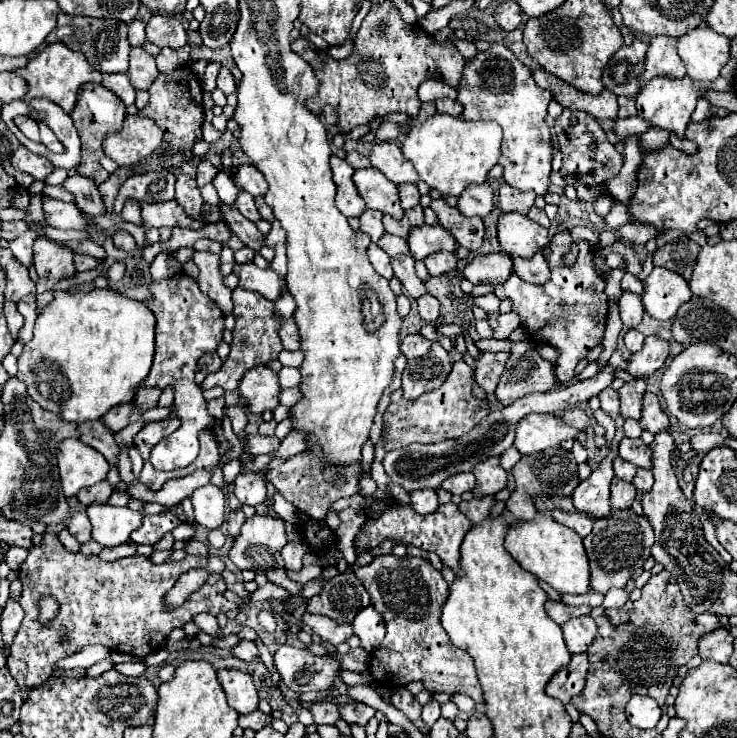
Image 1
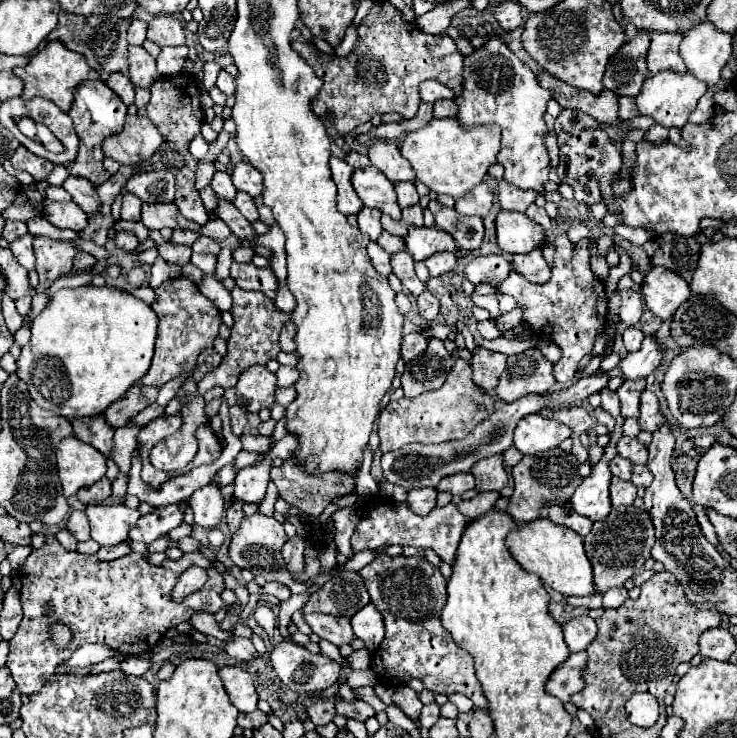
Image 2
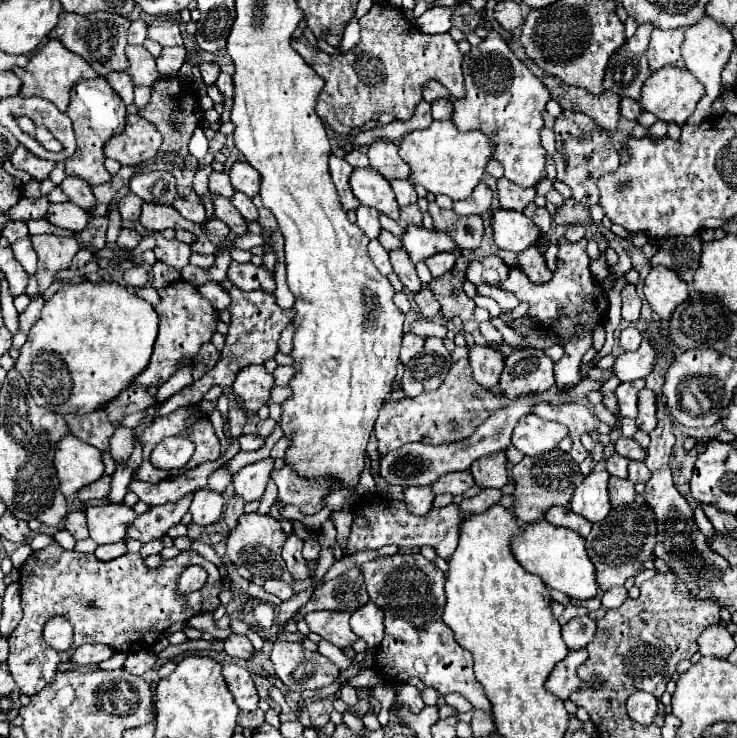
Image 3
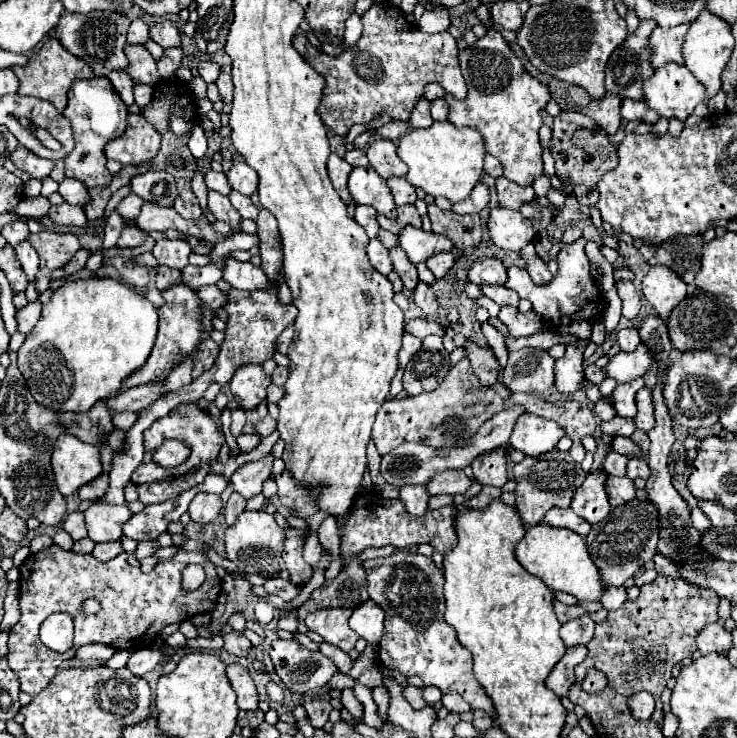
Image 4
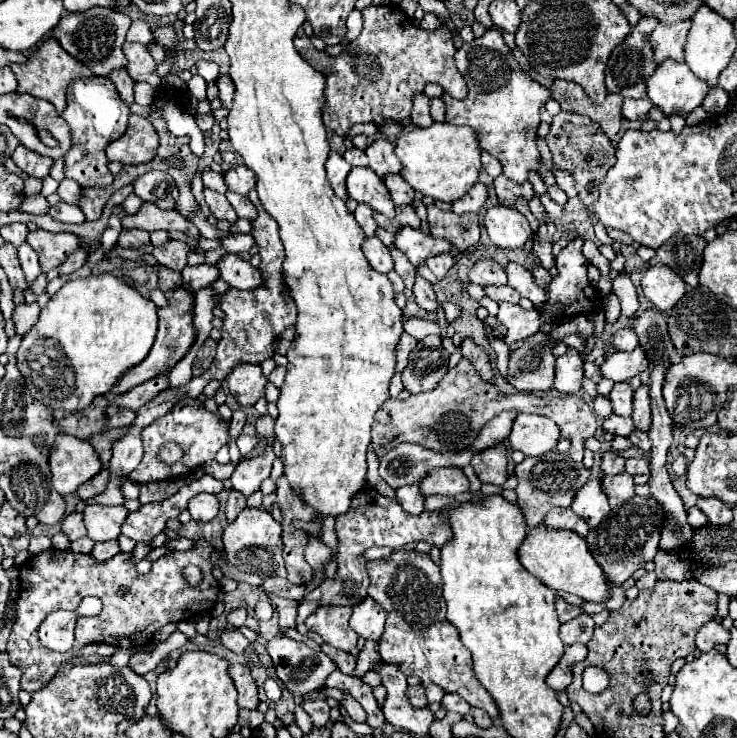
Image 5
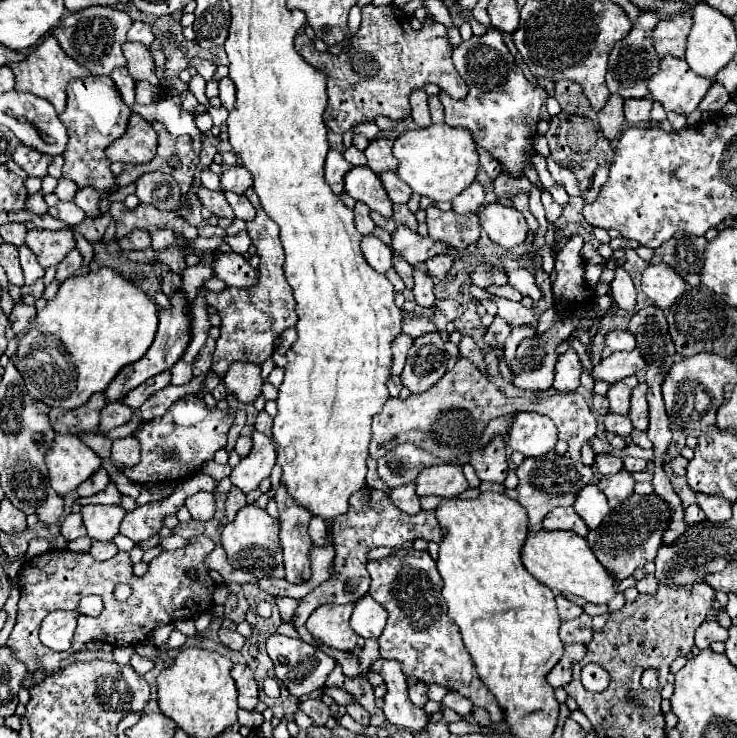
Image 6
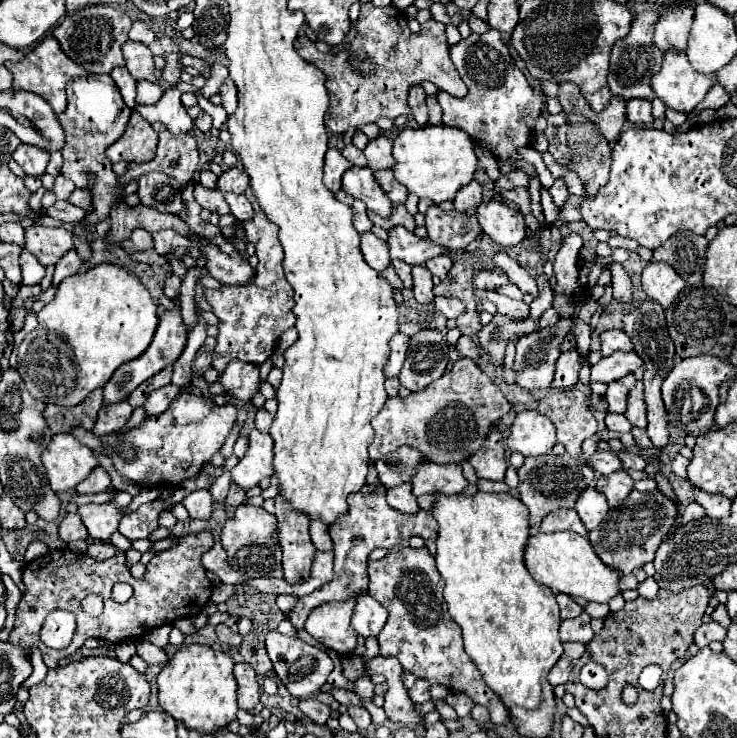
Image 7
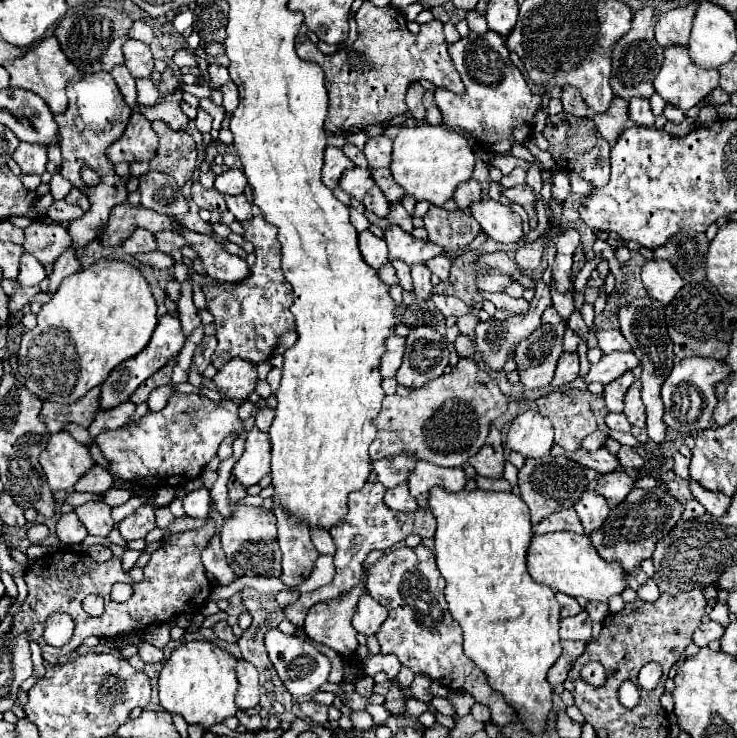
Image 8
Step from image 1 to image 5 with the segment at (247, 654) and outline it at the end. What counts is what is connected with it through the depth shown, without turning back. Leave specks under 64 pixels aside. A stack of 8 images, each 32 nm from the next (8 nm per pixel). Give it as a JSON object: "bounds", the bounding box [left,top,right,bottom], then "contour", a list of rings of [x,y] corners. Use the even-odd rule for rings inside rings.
{"bounds":[222,630,248,654],"contour":[[[222,630],[222,644],[232,650],[234,654],[244,654],[244,650],[248,648],[248,638],[238,632],[238,630]]]}

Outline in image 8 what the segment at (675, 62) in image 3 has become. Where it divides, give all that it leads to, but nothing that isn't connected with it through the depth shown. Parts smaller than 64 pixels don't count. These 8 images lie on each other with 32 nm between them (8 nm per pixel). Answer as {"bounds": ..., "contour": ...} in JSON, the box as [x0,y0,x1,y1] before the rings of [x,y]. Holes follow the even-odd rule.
{"bounds":[656,2,698,48],"contour":[[[692,2],[688,6],[674,8],[670,12],[660,14],[660,18],[656,22],[656,42],[662,48],[670,46],[670,44],[676,44],[676,46],[686,46],[688,44],[688,36],[690,36],[696,6],[698,4]]]}

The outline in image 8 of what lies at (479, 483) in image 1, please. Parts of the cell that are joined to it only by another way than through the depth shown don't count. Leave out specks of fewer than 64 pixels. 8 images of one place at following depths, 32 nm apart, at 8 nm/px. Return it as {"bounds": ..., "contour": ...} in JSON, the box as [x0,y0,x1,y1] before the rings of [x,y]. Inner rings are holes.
{"bounds":[470,426,504,478],"contour":[[[490,426],[490,434],[486,438],[486,444],[480,448],[476,456],[472,456],[470,464],[476,468],[478,476],[484,478],[502,478],[504,474],[504,444],[502,434],[496,426]]]}

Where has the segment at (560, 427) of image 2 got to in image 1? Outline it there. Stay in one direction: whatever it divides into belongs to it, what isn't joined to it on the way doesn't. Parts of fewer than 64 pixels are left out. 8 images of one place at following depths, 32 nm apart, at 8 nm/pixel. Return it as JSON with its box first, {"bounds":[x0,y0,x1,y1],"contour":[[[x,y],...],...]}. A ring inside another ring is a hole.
{"bounds":[514,414,578,454],"contour":[[[528,414],[516,428],[514,446],[520,454],[534,454],[558,446],[568,438],[576,438],[578,434],[576,428],[568,426],[554,414]]]}

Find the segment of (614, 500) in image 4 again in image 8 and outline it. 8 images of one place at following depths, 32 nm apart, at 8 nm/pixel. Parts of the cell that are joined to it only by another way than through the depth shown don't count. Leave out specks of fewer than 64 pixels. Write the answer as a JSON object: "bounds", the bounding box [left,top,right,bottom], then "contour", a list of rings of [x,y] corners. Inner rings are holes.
{"bounds":[594,470,634,508],"contour":[[[616,470],[616,472],[600,476],[596,480],[596,488],[594,490],[600,492],[608,500],[610,508],[614,508],[630,494],[632,486],[634,486],[634,480],[624,470]]]}

